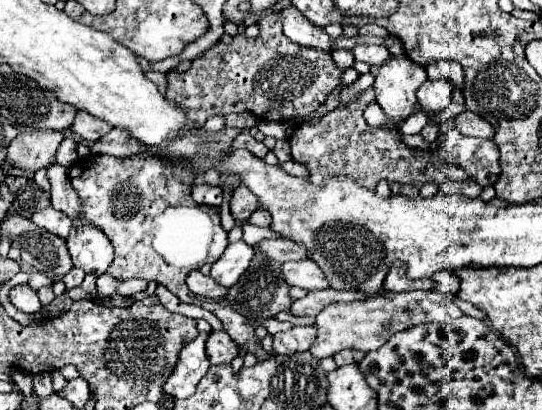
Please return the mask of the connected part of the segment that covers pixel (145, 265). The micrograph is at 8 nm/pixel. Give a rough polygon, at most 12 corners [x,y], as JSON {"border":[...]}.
{"border":[[158,152],[90,154],[68,170],[80,220],[114,246],[106,274],[210,310],[270,358],[226,298],[186,274],[228,246],[192,170]]}

